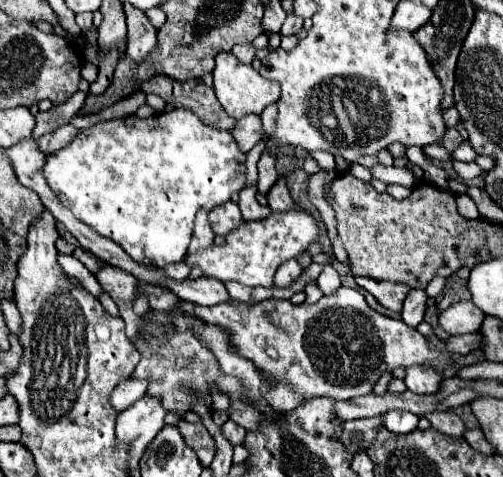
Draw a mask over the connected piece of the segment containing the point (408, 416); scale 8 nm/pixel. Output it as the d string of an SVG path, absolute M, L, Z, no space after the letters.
M389 411L389 413L385 413L383 425L391 433L399 435L399 433L411 433L413 429L417 429L417 421L419 421L419 417L409 411Z

